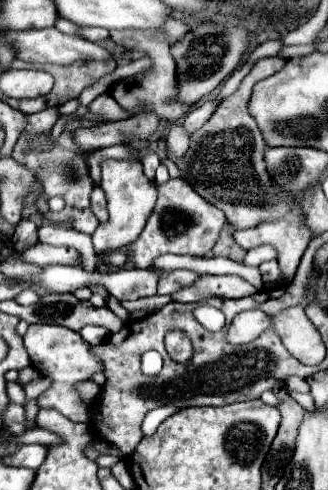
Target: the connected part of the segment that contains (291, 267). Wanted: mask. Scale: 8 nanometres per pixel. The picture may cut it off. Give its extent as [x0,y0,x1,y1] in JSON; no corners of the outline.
[233,208,311,280]

